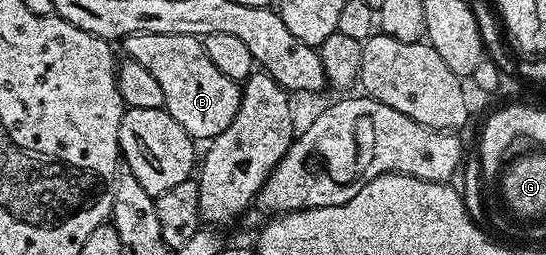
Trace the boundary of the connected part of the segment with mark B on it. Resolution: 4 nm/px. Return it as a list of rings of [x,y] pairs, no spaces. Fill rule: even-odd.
[[[130,34],[122,39],[121,46],[130,61],[139,62],[141,68],[146,68],[153,80],[157,80],[163,109],[173,116],[173,120],[177,120],[177,124],[181,124],[181,128],[185,128],[191,138],[210,140],[233,124],[233,116],[237,116],[243,95],[240,83],[229,80],[225,72],[220,72],[213,65],[200,39],[193,36]]]

